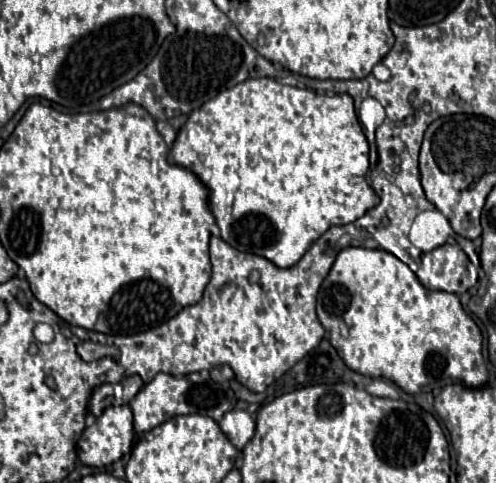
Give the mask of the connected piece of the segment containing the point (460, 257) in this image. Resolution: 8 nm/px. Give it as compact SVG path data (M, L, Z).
M442 245L422 255L416 271L426 289L440 289L457 295L475 286L479 271L458 245Z

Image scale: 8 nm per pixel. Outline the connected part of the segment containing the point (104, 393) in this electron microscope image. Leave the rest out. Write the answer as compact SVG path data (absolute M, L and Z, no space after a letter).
M100 385L92 391L92 397L90 397L90 413L94 415L100 415L104 411L104 407L110 407L114 401L114 391L112 391L112 385Z

